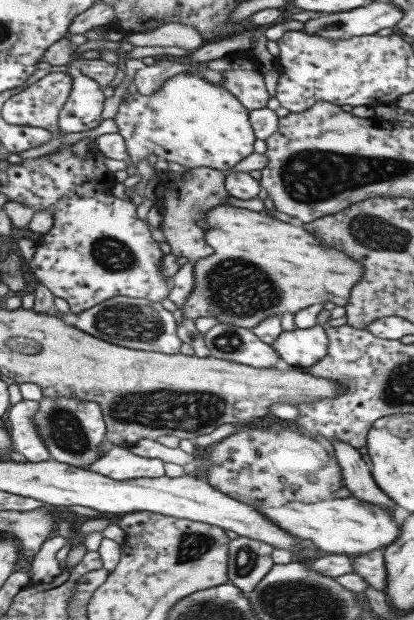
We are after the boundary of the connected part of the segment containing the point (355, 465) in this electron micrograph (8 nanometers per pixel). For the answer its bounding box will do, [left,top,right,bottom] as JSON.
[332,441,397,512]

